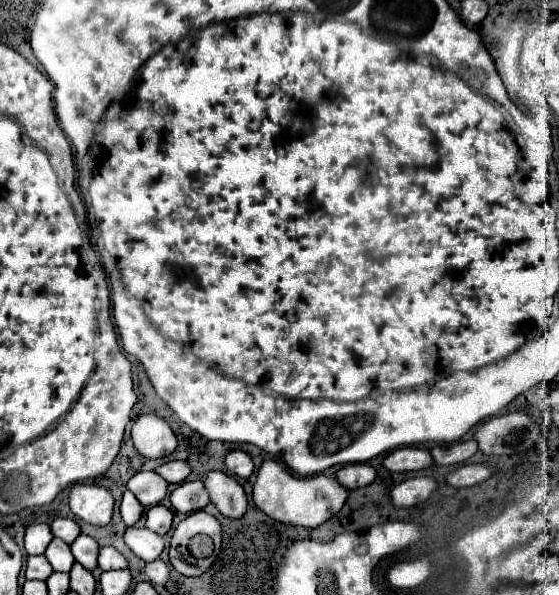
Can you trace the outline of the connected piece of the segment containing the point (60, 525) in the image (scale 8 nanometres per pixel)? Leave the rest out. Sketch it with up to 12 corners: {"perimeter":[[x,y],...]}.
{"perimeter":[[57,518],[51,532],[71,544],[81,528],[75,520]]}

